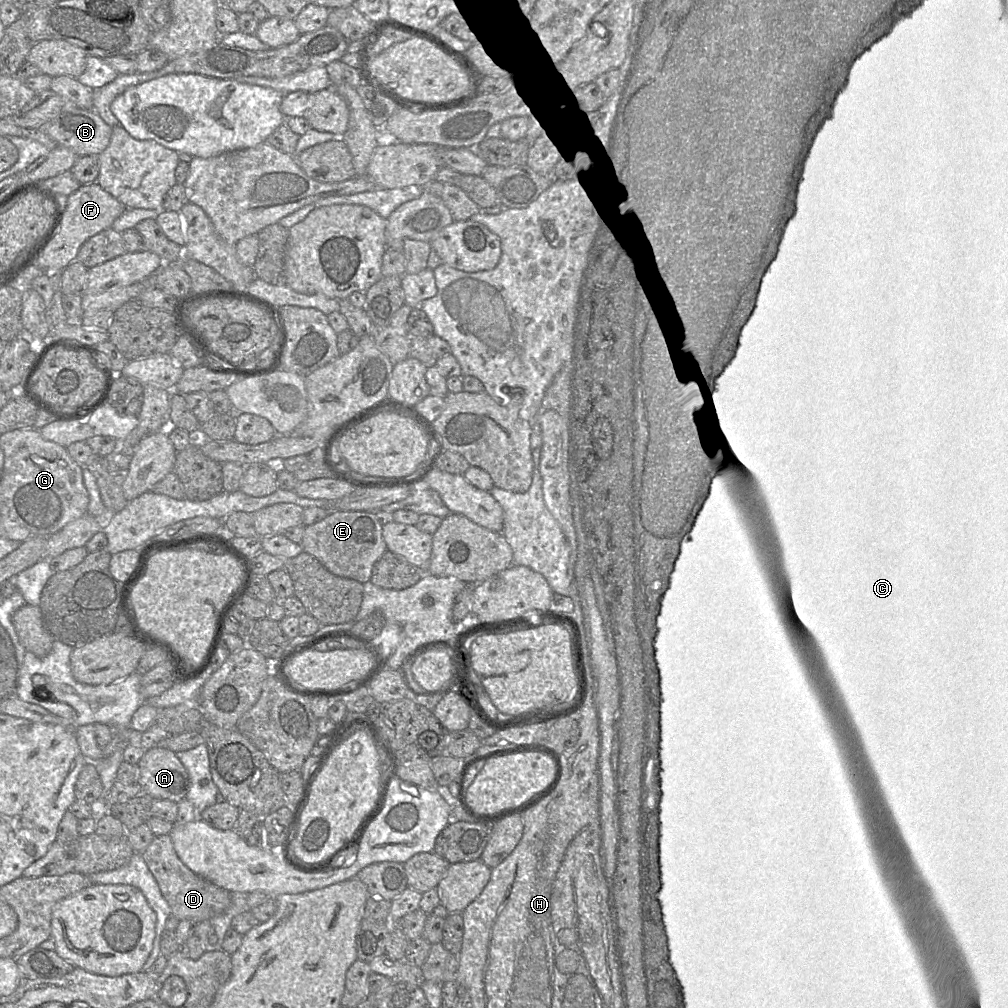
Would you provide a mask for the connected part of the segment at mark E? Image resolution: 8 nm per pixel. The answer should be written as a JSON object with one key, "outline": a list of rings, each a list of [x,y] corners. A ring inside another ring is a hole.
{"outline":[[[332,510],[321,521],[305,526],[301,542],[302,549],[318,559],[332,574],[354,579],[364,584],[370,581],[373,566],[387,551],[387,545],[382,534],[382,526],[376,514],[369,511]]]}

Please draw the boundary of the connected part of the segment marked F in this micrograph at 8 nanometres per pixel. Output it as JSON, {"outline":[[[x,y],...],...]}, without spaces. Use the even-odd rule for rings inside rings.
{"outline":[[[97,182],[81,185],[67,197],[60,227],[33,265],[41,269],[43,274],[59,275],[76,260],[79,249],[89,238],[110,228],[126,209],[126,206],[106,192]]]}

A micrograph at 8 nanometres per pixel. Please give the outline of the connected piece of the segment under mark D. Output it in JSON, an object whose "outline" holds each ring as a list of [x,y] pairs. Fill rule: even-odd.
{"outline":[[[169,835],[155,837],[141,854],[169,904],[171,914],[177,919],[199,923],[223,913],[229,907],[231,893],[191,871],[177,856]]]}

